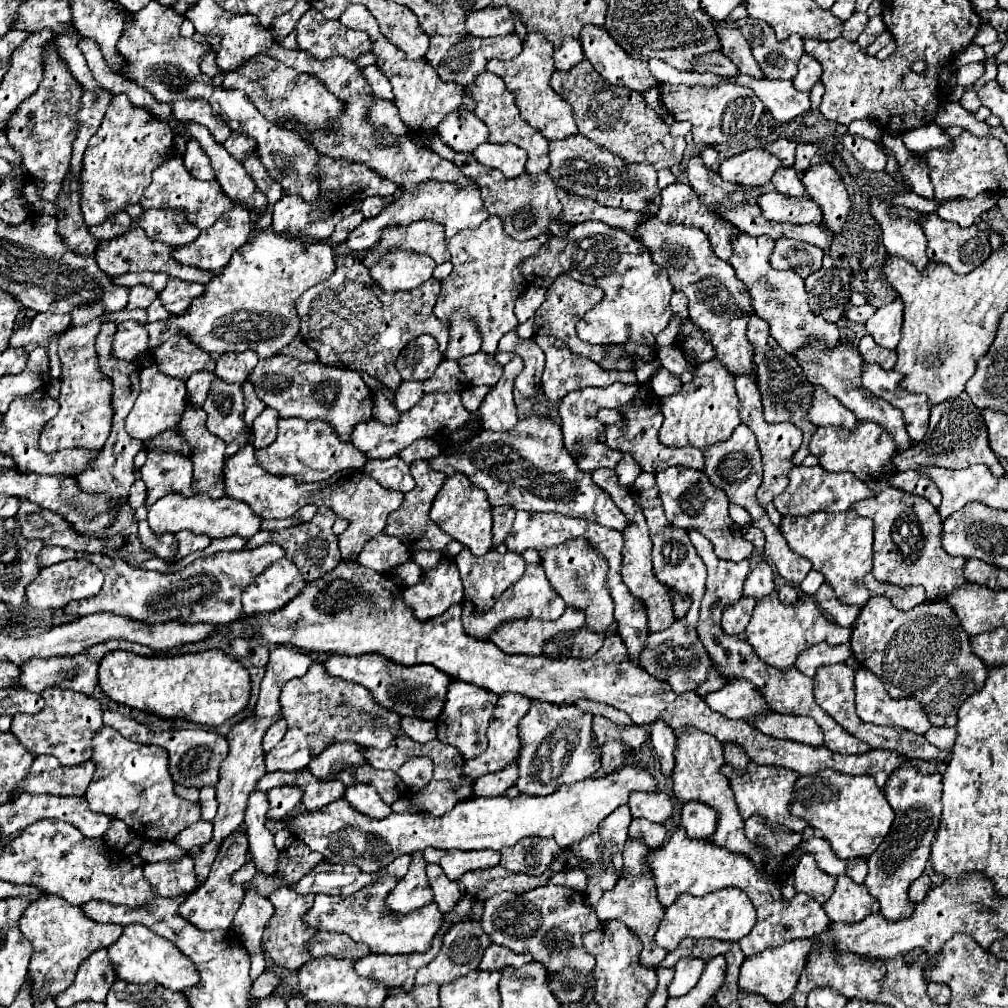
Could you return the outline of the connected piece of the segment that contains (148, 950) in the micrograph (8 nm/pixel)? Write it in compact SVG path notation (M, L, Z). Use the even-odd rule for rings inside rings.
M142 924L126 925L122 936L108 948L108 956L116 966L118 978L132 984L158 982L164 988L178 990L178 992L198 984L198 972L190 962L190 958L180 954L180 950L176 950L172 942L168 942L166 938L160 938L158 934L152 934L152 930L148 930Z

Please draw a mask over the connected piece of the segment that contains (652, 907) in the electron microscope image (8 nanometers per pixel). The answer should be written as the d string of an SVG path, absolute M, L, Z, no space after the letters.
M628 838L626 846L624 846L624 870L626 870L624 878L620 878L612 890L606 890L602 894L602 898L596 902L594 910L596 910L596 916L600 918L600 922L608 922L608 920L620 920L620 922L624 922L644 944L644 948L640 952L640 962L644 966L656 968L656 964L662 962L664 956L668 954L654 940L658 924L660 924L660 920L664 916L664 906L660 906L660 902L656 898L654 880L648 874L648 868L644 864L644 856L646 854L648 854L648 848L642 842L636 842L636 840Z

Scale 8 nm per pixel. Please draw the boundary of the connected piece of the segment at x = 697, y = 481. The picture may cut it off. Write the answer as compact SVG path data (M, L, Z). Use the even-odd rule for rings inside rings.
M672 466L656 474L656 484L660 490L664 514L672 526L684 528L684 530L696 528L714 544L714 552L722 560L740 562L752 554L754 550L752 542L744 540L742 528L734 524L728 514L728 506L730 506L728 496L724 494L724 490L712 486L708 482L708 476L702 470L688 470L684 466Z

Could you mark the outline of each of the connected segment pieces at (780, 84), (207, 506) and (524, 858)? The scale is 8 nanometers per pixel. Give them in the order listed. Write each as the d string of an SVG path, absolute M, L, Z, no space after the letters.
M740 74L734 78L736 84L750 86L756 96L762 100L766 110L774 116L776 122L790 122L792 118L806 114L810 110L810 94L798 92L790 80L768 80L768 78L748 78Z
M168 492L148 506L148 524L154 534L176 534L180 530L188 530L194 534L204 534L208 538L226 538L238 534L250 540L260 530L260 518L244 502L236 502L228 496L220 500L212 500L208 496L184 498L178 492Z
M534 838L518 842L512 848L502 850L500 866L506 870L516 870L520 874L532 874L540 876L552 860L556 860L556 854L560 852L560 846L554 838Z

